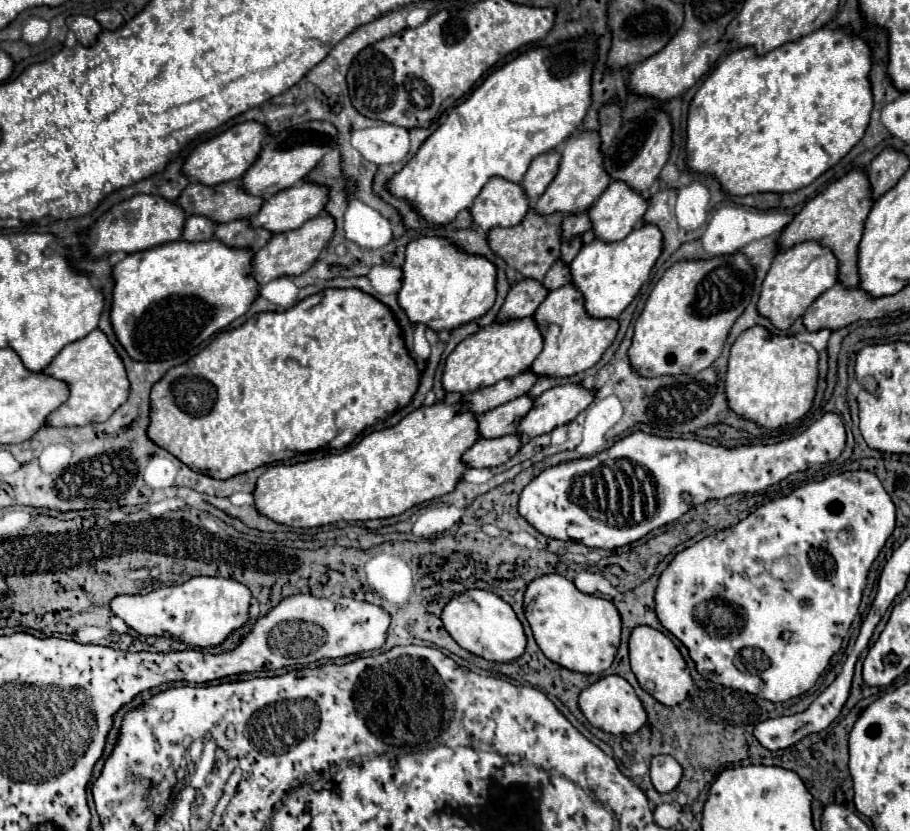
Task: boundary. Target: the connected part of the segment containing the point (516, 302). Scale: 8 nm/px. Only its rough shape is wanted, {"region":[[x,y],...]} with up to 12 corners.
{"region":[[536,280],[514,284],[496,316],[532,316],[548,290]]}

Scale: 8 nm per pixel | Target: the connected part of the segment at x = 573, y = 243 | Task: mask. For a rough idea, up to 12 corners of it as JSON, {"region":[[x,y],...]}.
{"region":[[580,238],[560,246],[560,260],[570,264],[582,248]]}

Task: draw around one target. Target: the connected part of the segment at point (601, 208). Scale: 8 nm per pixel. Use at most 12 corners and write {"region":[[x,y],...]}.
{"region":[[612,182],[588,210],[602,242],[626,238],[648,202]]}

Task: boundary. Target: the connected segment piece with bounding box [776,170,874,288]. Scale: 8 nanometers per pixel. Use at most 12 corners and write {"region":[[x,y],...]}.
{"region":[[850,170],[782,230],[788,250],[814,240],[836,254],[838,284],[858,286],[858,242],[872,208]]}

